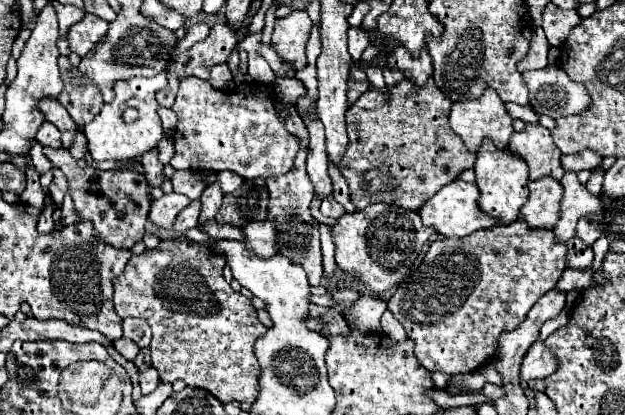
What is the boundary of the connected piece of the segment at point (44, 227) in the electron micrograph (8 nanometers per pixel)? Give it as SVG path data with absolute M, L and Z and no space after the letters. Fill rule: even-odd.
M46 197L46 207L44 207L44 211L42 211L40 219L38 219L38 227L36 227L38 233L52 233L54 231L54 217L52 217L54 207L56 205L52 205L52 199Z

